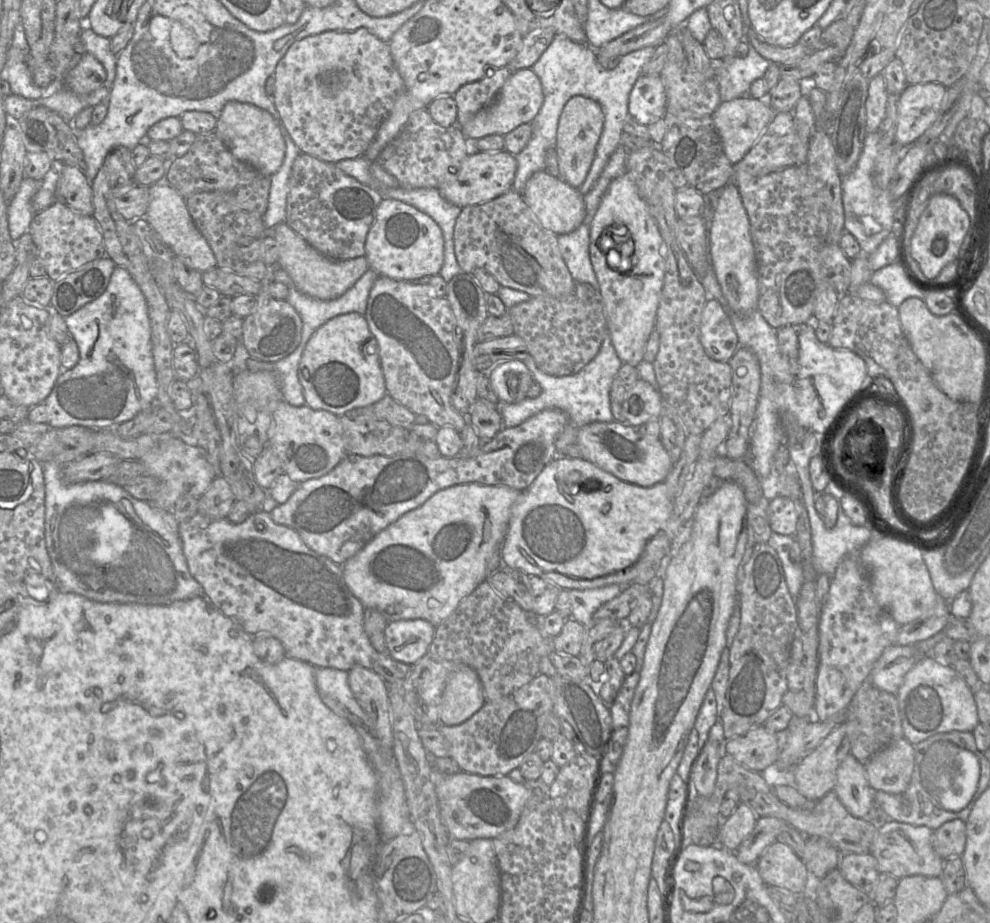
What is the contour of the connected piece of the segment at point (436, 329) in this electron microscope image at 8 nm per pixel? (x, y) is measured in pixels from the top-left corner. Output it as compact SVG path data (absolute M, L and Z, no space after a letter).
M380 275L370 290L364 315L378 343L387 394L415 415L426 416L438 428L451 426L460 432L469 421L451 403L452 387L459 368L459 349L456 319L446 297L436 296L429 284L414 284Z

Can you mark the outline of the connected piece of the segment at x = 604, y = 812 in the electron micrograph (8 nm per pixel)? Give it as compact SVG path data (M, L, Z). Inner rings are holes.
M612 773L599 774L600 782L590 823L588 841L590 842L588 871L594 871L603 845L603 828L607 820L612 801L614 775Z

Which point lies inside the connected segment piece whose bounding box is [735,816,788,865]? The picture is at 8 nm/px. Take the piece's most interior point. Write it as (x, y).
(767, 829)

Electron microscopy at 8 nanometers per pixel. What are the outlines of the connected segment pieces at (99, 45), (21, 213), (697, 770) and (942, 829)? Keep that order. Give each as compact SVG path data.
M87 21L84 22L83 28L79 35L86 53L93 55L105 68L107 78L104 86L111 89L117 69L117 55L111 51L111 38L102 37L93 32L91 28L85 27Z
M24 177L18 192L7 204L8 231L13 241L18 240L28 231L34 217L32 198L44 186L44 180Z
M707 739L690 771L699 796L708 797L713 793L718 763L725 754L725 744L716 739Z
M954 819L942 824L934 831L933 847L944 860L962 856L966 846L966 822Z

